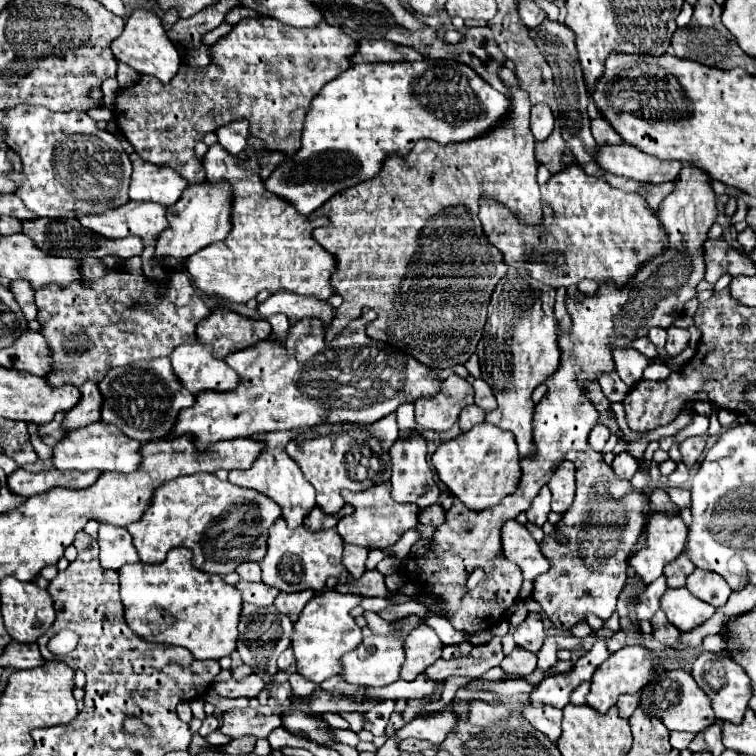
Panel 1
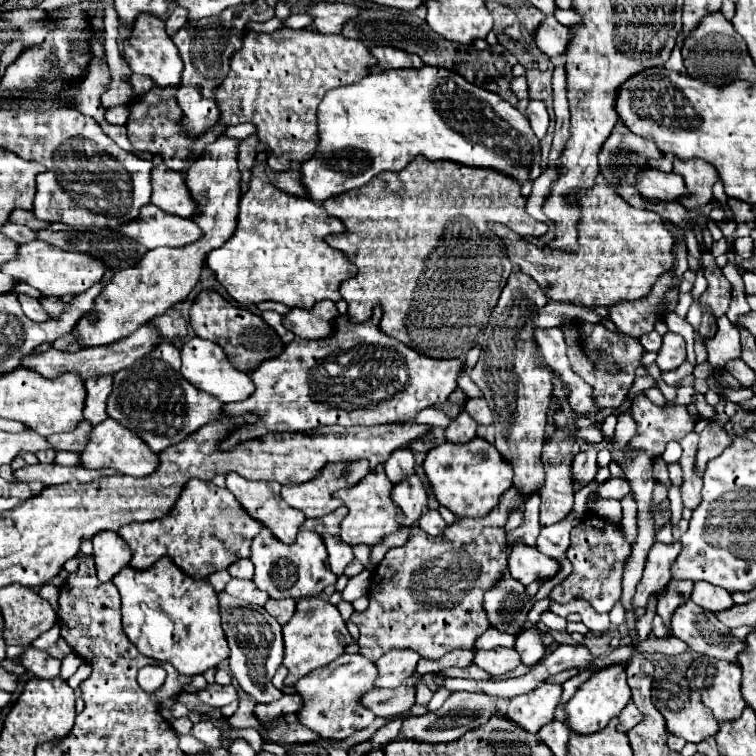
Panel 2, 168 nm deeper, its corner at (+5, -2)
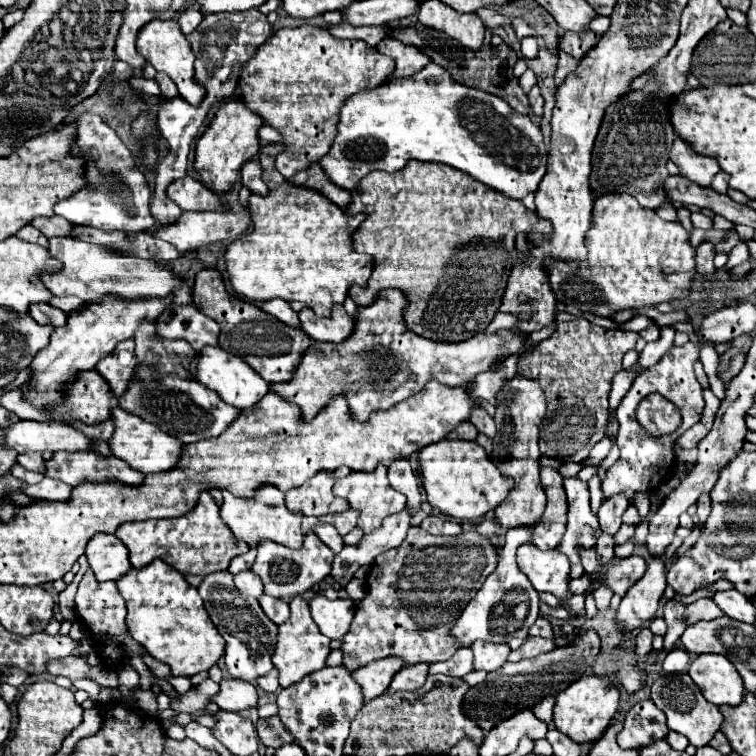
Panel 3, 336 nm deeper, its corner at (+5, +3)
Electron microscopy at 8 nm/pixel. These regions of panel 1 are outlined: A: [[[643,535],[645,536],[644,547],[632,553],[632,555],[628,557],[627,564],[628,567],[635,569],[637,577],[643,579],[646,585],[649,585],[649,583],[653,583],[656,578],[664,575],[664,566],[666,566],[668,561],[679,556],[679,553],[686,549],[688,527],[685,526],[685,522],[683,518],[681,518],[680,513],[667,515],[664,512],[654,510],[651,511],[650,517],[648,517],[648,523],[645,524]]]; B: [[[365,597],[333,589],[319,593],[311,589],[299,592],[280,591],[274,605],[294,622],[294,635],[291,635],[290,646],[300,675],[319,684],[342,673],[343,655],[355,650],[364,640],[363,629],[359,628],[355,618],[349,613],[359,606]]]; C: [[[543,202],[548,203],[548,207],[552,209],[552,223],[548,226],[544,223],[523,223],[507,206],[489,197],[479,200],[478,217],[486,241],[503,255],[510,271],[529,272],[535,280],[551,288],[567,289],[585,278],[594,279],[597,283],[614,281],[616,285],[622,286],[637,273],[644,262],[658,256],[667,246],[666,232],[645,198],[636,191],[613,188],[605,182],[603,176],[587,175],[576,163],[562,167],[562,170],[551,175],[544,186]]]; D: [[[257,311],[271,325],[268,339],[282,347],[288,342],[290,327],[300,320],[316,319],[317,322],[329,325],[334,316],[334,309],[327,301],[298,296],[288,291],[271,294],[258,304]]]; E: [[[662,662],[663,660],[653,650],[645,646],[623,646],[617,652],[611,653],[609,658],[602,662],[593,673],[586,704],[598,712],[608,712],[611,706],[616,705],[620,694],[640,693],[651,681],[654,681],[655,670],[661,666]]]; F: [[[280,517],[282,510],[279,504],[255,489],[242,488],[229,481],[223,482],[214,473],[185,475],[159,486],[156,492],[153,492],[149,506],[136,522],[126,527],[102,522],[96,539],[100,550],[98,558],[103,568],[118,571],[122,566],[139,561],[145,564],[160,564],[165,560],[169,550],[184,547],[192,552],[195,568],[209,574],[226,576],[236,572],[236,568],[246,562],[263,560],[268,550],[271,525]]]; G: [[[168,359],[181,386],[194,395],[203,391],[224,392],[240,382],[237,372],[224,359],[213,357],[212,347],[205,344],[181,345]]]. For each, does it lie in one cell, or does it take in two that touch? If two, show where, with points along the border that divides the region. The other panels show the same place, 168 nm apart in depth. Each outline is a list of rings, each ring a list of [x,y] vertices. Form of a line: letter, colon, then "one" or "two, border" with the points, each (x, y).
A: one
B: two, border (318, 593), (302, 609), (294, 623)
C: one
D: two, border (265, 318), (271, 314), (281, 312), (286, 316), (290, 326)
E: one
F: two, border (126, 527), (125, 529), (131, 536), (132, 543), (140, 560)
G: one

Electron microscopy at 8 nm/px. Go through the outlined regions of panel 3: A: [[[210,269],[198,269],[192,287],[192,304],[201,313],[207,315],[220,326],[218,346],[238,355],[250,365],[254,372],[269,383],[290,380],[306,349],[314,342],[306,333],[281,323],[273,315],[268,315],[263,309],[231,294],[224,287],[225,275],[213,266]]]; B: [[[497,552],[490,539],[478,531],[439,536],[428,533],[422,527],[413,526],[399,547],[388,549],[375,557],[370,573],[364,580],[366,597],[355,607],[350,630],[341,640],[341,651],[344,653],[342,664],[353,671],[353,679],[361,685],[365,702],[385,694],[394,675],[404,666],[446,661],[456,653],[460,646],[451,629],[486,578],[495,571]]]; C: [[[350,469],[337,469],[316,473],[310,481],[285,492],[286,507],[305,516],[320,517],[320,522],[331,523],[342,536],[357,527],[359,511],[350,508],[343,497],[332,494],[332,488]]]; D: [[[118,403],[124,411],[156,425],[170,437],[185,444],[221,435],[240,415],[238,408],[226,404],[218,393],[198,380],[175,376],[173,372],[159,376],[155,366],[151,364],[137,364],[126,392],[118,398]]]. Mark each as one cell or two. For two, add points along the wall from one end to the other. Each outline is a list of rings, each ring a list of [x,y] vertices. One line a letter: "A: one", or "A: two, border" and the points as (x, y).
A: one
B: two, border (405, 665), (397, 656), (385, 656), (380, 659), (371, 660), (353, 672)
C: two, border (349, 508), (346, 507), (341, 511), (329, 512), (319, 516)
D: one

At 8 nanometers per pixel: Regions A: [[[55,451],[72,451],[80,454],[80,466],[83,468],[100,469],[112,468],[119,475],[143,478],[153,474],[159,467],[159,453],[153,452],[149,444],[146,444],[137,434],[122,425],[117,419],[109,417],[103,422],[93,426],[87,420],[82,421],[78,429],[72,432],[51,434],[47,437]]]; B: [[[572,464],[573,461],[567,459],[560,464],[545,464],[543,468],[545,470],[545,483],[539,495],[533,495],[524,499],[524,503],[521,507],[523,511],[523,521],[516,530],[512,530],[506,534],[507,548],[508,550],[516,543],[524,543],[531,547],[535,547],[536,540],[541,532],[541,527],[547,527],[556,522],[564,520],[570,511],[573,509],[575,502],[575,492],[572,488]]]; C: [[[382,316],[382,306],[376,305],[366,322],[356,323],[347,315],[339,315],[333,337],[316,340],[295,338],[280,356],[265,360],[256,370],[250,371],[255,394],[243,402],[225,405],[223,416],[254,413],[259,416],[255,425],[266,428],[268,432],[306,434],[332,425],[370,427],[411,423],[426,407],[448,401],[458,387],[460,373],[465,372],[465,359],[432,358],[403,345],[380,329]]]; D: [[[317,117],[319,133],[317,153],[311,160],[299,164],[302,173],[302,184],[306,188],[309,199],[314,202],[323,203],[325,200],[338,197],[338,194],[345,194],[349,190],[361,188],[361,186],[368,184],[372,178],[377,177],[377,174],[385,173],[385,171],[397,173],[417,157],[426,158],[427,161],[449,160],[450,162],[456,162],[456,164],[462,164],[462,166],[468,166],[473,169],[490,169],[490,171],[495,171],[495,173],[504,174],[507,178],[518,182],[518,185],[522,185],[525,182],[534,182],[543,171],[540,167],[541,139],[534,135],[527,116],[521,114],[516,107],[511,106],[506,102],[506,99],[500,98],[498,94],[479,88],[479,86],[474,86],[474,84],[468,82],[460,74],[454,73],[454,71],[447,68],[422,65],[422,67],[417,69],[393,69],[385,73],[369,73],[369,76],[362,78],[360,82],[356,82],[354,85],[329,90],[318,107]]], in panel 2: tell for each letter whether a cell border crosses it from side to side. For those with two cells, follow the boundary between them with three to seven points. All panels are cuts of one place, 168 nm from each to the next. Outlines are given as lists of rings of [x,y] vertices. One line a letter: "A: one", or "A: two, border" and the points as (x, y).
A: two, border (93, 426), (89, 431), (89, 439), (84, 448), (78, 452)
B: two, border (539, 495), (538, 520), (541, 526)
C: one
D: one

